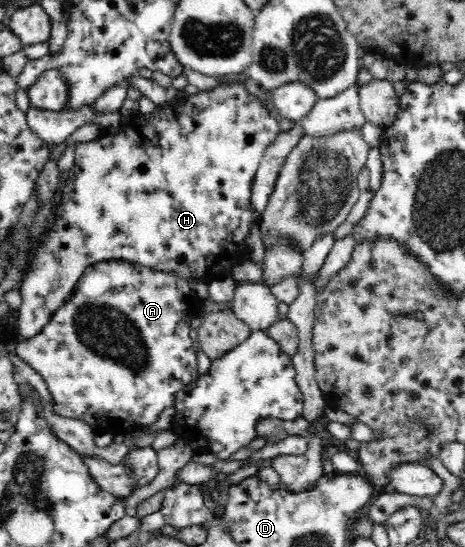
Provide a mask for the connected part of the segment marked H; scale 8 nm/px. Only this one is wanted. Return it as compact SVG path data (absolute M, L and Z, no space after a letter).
M241 85L217 86L212 90L198 91L189 95L185 102L177 99L168 105L157 105L147 116L140 112L136 117L126 118L120 127L111 135L105 133L88 142L76 144L74 151L74 166L69 177L64 180L60 205L54 210L53 222L50 231L40 236L40 245L33 251L20 283L22 306L17 312L19 315L19 331L24 339L33 336L50 321L50 318L64 303L70 299L72 291L76 289L82 277L89 273L89 268L106 261L126 261L138 266L147 267L157 273L175 273L183 281L194 283L200 281L210 285L216 280L225 280L231 277L232 269L244 261L248 261L248 239L252 235L252 227L259 222L259 214L254 210L251 201L254 179L256 178L259 163L262 161L266 148L278 137L281 132L279 122L255 97L252 97Z

